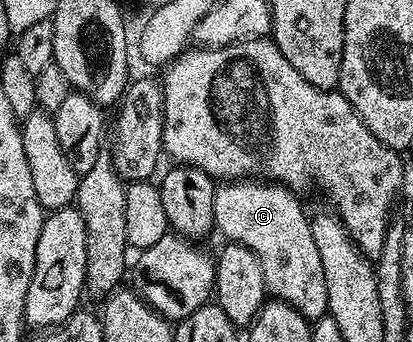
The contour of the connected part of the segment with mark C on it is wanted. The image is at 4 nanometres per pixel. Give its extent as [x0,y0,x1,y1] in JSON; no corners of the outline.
[214,179,328,323]

